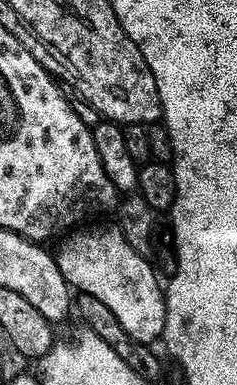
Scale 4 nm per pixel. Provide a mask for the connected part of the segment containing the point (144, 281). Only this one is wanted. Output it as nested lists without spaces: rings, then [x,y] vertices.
[[[94,224],[89,228],[79,229],[57,243],[59,246],[56,249],[56,261],[60,272],[67,286],[75,291],[83,290],[88,297],[94,298],[95,303],[106,305],[112,316],[116,316],[116,320],[124,324],[124,332],[128,332],[128,336],[138,342],[154,344],[154,341],[162,338],[166,323],[163,283],[155,267],[146,263],[149,262],[147,255],[136,252],[136,248],[128,244],[121,230],[113,225],[102,225],[106,224]]]

